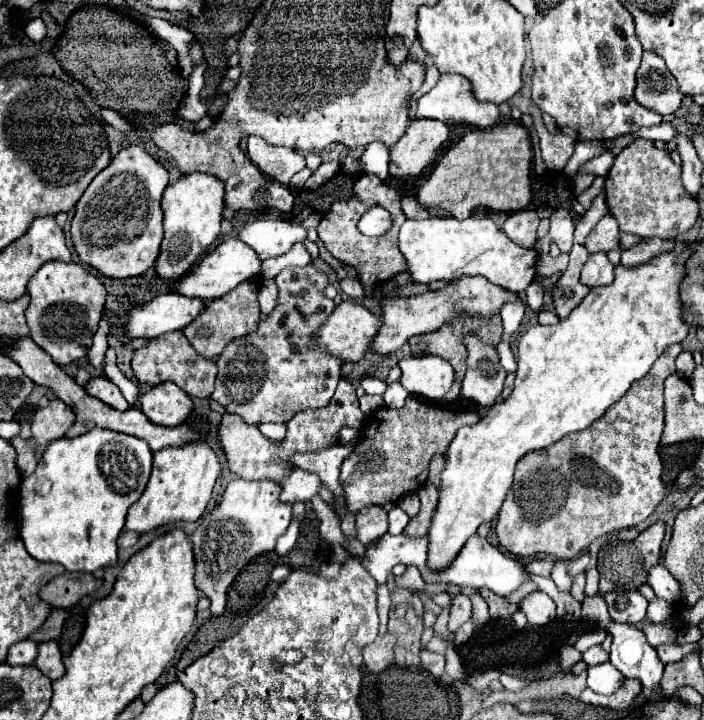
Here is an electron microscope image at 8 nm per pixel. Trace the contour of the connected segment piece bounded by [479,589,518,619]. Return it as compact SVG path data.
M481 589L479 593L481 593L483 599L487 601L489 613L491 613L493 619L511 619L511 613L513 613L515 609L518 609L517 604L509 603L505 597L499 597L499 595L495 595L495 593L489 591L489 589Z

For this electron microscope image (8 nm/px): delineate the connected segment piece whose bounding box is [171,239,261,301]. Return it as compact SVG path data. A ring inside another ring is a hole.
M225 239L221 241L213 251L209 251L203 259L195 263L197 267L191 267L189 273L181 275L177 281L171 283L171 291L203 301L213 301L217 297L223 297L231 289L235 289L241 281L261 275L261 261L257 259L255 251L247 245L243 245L239 239Z

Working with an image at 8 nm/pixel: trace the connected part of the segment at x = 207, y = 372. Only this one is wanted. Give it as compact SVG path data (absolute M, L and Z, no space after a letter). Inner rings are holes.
M171 331L167 335L159 335L151 339L145 347L137 349L131 359L131 369L139 383L159 385L163 381L177 383L187 395L207 399L213 393L213 383L217 375L217 365L213 359L199 357L199 353L191 347L187 337L181 331Z

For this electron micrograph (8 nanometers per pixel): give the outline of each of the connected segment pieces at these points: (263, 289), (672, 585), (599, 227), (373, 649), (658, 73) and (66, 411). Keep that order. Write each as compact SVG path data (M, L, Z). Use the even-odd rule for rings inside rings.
M267 279L267 283L261 283L259 287L259 303L261 303L261 311L263 313L271 313L275 307L277 307L277 285L275 285L275 279Z
M657 563L651 567L651 573L647 577L647 583L655 591L657 597L669 601L671 605L677 605L681 601L681 591L679 591L679 581L661 565Z
M611 213L605 215L593 227L593 231L585 239L585 247L589 253L597 253L597 251L607 253L611 249L619 249L619 227L617 227L615 217Z
M387 631L385 635L377 635L377 639L363 649L365 667L371 673L381 673L383 669L387 669L395 659L393 647L395 647L395 635L393 633Z
M651 51L643 53L641 67L637 71L635 99L639 105L667 117L681 107L683 93L675 83L675 77L665 67L665 61Z
M55 397L47 403L47 407L37 409L31 423L33 439L37 445L47 445L55 439L61 439L73 423L75 423L73 409Z

